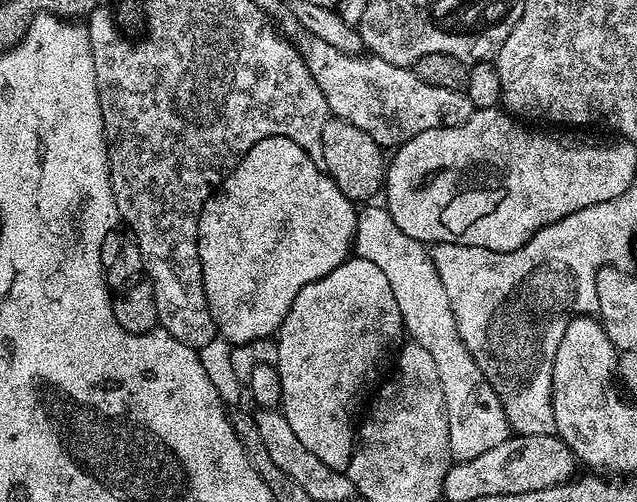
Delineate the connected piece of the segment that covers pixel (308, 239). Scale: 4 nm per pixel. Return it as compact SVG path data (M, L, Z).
M268 136L255 142L251 146L251 150L247 150L247 154L243 154L240 162L229 171L225 181L213 189L197 219L197 249L203 274L203 290L207 298L207 306L211 310L213 325L217 327L219 336L231 345L256 345L257 340L265 340L268 336L270 339L281 327L283 318L287 318L287 310L291 310L291 302L295 302L295 294L299 294L299 290L303 286L331 274L331 270L335 270L335 266L350 259L353 237L357 234L357 214L358 209L355 207L354 201L348 200L343 194L343 190L339 190L339 186L335 186L335 182L329 177L328 172L323 170L322 165L318 161L312 160L291 138Z

